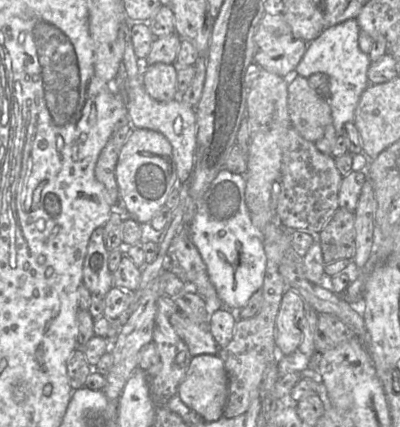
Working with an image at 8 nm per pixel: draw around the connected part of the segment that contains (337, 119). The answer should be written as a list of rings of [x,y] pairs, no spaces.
[[[349,19],[338,25],[325,28],[318,38],[308,43],[306,52],[294,71],[304,78],[309,78],[316,73],[323,73],[328,76],[332,124],[339,137],[347,137],[344,125],[354,121],[355,110],[360,97],[370,85],[367,79],[367,70],[371,61],[369,56],[359,48],[360,31],[355,19]]]

